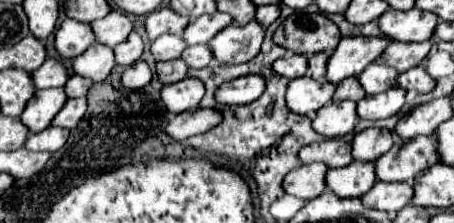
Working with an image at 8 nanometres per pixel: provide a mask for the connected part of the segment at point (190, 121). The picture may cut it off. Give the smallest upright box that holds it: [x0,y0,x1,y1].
[166,108,222,140]

